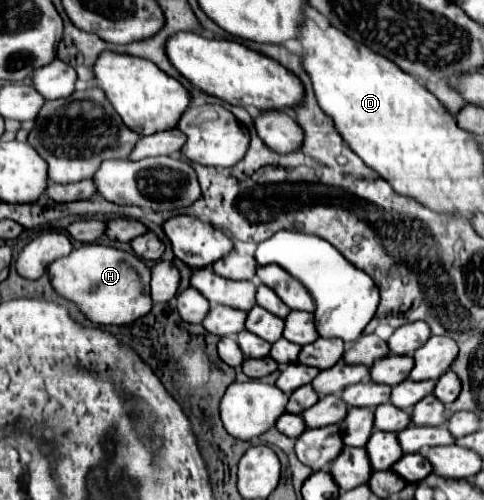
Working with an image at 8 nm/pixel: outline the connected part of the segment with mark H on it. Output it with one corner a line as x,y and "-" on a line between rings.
83,245
73,249
67,257
53,261
47,273
53,289
63,299
75,303
79,311
95,325
129,325
151,311
151,269
133,253
103,245

